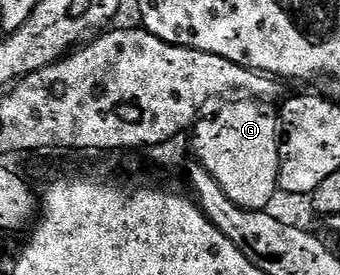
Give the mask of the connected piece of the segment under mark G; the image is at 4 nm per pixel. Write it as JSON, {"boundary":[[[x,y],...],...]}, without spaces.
{"boundary":[[[233,101],[225,104],[230,106],[222,105],[222,110],[214,118],[202,117],[192,127],[193,150],[197,153],[194,155],[196,161],[207,168],[211,176],[215,176],[223,192],[235,204],[239,204],[244,210],[265,210],[273,193],[278,193],[279,190],[279,118],[274,111],[272,114],[265,107],[268,105],[264,101]]]}

